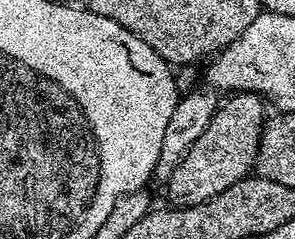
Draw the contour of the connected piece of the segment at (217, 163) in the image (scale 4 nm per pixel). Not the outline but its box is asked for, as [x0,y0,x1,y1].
[167,91,267,207]

